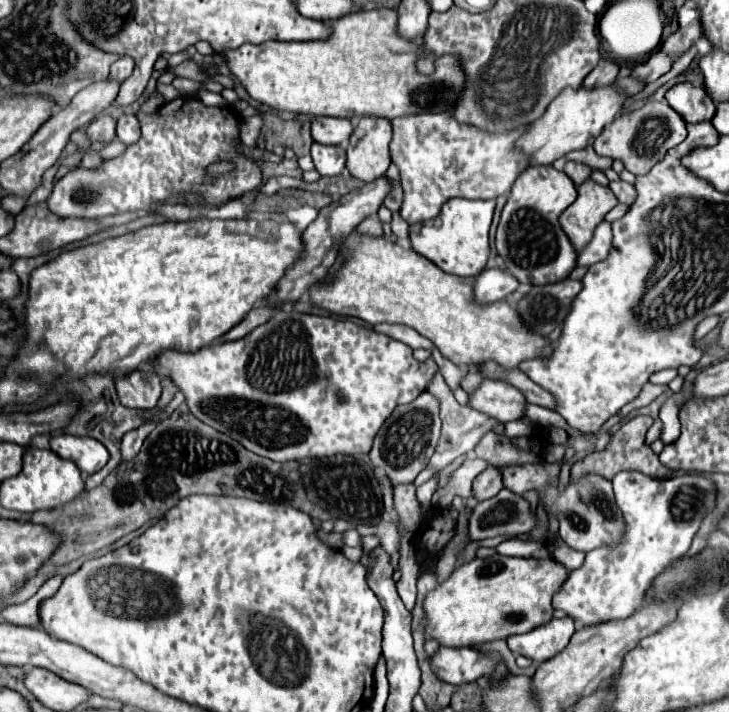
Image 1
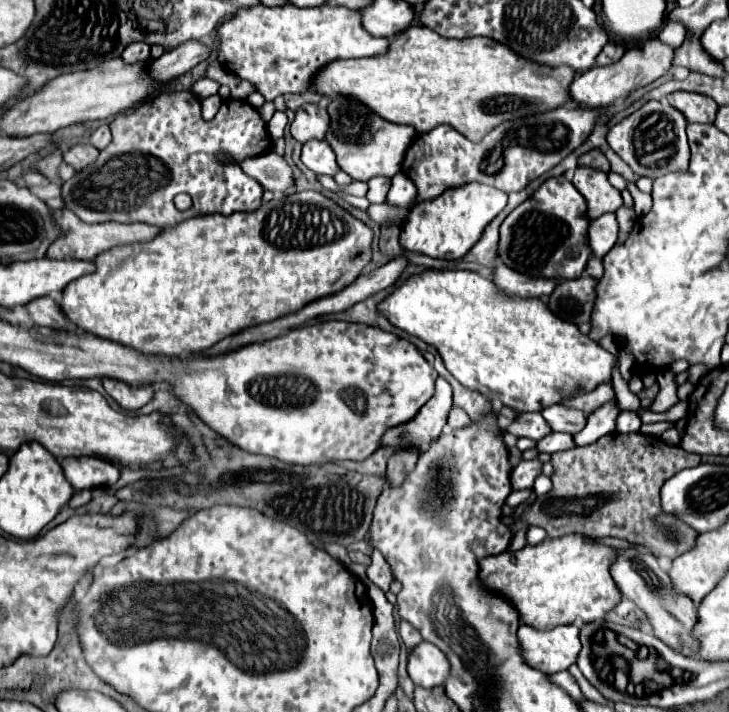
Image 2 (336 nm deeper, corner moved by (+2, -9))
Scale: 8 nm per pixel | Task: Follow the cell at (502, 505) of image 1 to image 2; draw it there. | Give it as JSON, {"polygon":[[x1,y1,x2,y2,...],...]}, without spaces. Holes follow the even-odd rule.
{"polygon":[[609,433,591,445,555,453,551,457,551,463,555,467,555,473,551,477,553,489,543,497,537,497,523,515,523,519,529,525,543,527,549,537,563,537,569,533,581,533,593,539,619,537,619,539,637,543,641,547,647,547,655,557,669,557,669,559,677,559,679,555,695,547,699,533,687,527,687,523,677,521,675,515,667,515,661,509,659,489,677,471,699,465,701,463,699,455,687,453,683,451,683,447,677,447,677,445,667,445,659,437,653,437,653,435]]}

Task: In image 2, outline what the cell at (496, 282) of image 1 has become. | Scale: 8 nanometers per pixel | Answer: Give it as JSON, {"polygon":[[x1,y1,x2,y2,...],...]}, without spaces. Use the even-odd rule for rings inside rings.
{"polygon":[[499,263,495,267,495,273,491,277,491,281,507,295,517,295,517,297,541,297,541,295,549,295,555,285,557,279,535,279,529,275,523,275,519,271,511,271,511,267]]}

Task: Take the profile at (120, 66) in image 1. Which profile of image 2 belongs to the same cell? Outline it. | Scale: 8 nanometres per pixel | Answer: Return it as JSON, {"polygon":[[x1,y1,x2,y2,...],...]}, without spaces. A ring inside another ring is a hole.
{"polygon":[[129,43,127,49,123,51,123,61,125,63,139,63,139,61,147,61,149,59,149,45,147,43]]}

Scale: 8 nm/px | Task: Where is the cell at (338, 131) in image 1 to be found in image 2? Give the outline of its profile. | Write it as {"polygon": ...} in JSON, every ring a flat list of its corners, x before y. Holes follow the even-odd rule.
{"polygon":[[321,103,303,105,295,111,295,119,291,123,291,135,299,143,307,143,311,139,325,139,327,127,329,127,329,115]]}

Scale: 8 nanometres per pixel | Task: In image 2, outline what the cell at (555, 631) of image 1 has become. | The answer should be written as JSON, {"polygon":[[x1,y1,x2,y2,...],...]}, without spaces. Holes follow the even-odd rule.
{"polygon":[[521,623,519,643,523,659,549,675,573,665,581,651,579,629,575,625,559,625,543,631]]}

